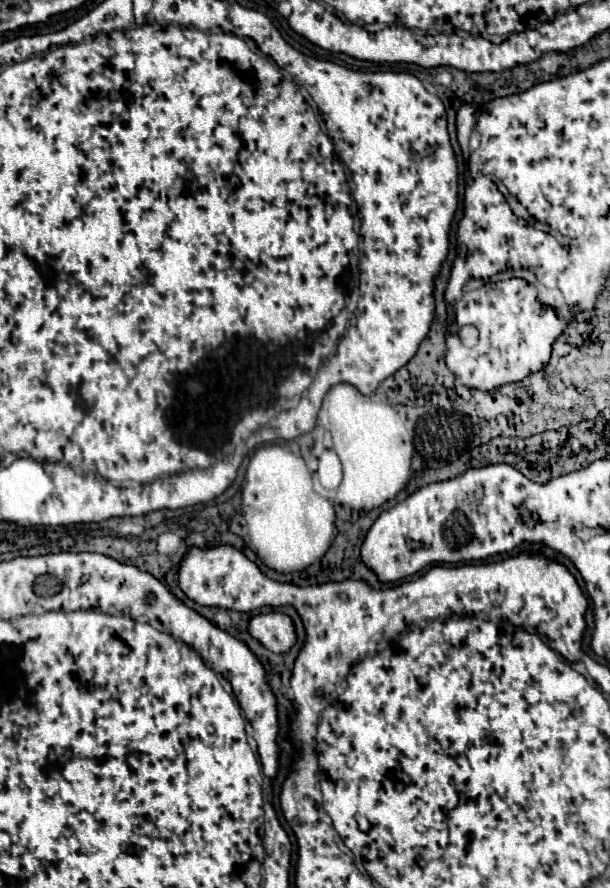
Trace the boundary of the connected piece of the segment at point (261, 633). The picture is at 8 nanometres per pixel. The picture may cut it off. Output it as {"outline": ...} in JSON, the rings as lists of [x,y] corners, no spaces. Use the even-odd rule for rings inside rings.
{"outline":[[[280,612],[252,616],[248,622],[248,632],[252,638],[262,642],[270,652],[276,652],[276,654],[288,652],[296,642],[292,620]]]}

